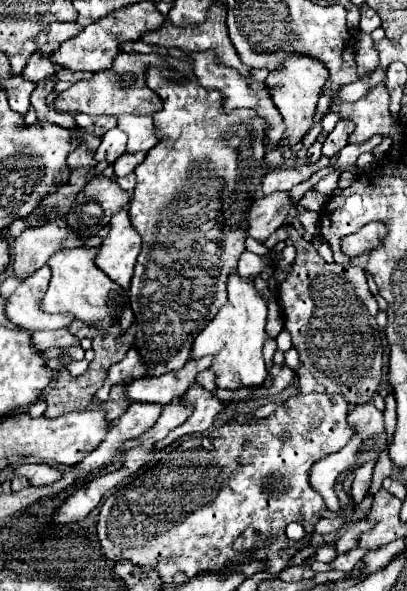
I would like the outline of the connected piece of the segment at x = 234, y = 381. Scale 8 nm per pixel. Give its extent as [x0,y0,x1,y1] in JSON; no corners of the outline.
[192,270,268,390]

